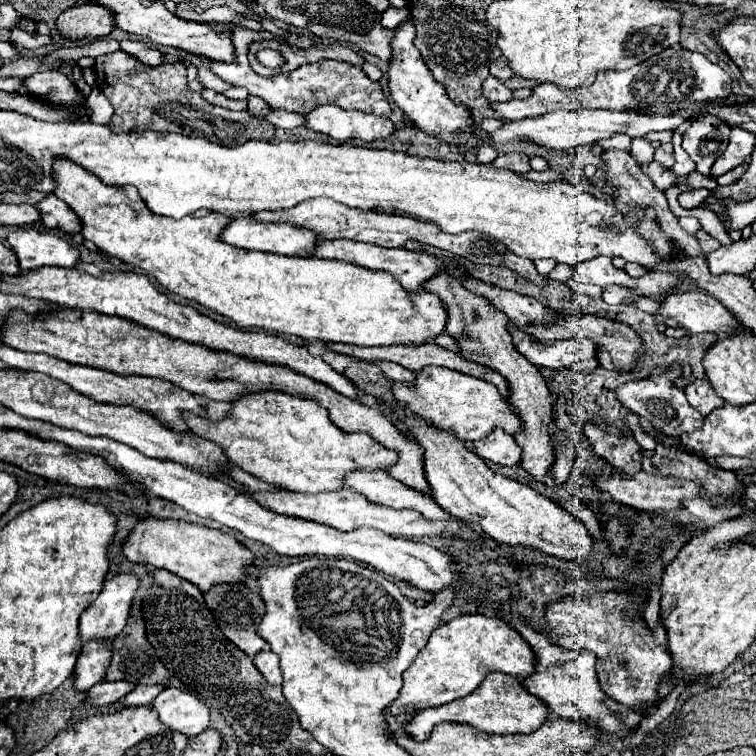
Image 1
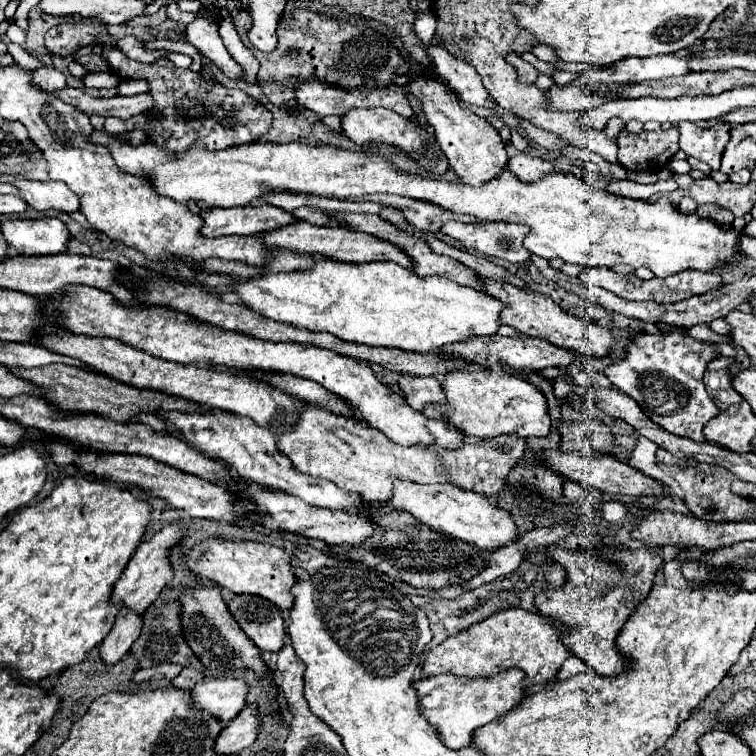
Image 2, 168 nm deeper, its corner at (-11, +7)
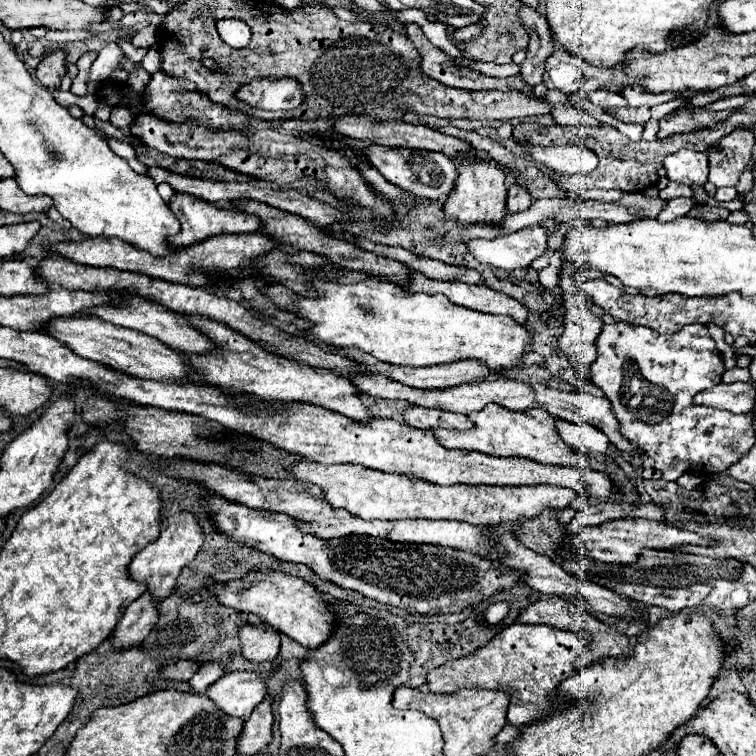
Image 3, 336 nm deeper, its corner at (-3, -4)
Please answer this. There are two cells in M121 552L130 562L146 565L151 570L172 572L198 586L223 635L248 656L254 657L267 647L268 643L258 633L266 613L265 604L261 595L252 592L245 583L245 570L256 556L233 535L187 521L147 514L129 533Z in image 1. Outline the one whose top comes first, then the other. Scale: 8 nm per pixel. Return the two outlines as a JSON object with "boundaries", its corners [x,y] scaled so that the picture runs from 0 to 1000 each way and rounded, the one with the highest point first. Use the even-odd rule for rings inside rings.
{"boundaries":[[[[198,680],[183,689],[161,721],[160,730],[172,743],[193,747],[200,754],[228,757],[230,762],[262,775],[269,784],[288,772],[325,774],[324,754],[339,737],[331,725],[313,716],[308,708],[269,694],[202,684]]],[[[288,772],[270,784],[270,792],[295,840],[324,865],[336,869],[353,856],[354,851],[341,837],[345,819],[352,811],[345,787],[337,786],[325,774]]]]}

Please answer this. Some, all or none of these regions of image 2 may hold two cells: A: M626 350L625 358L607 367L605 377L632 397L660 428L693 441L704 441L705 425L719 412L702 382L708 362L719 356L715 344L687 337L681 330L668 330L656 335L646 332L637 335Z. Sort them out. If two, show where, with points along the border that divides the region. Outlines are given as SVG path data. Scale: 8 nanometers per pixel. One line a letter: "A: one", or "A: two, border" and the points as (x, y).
A: one

